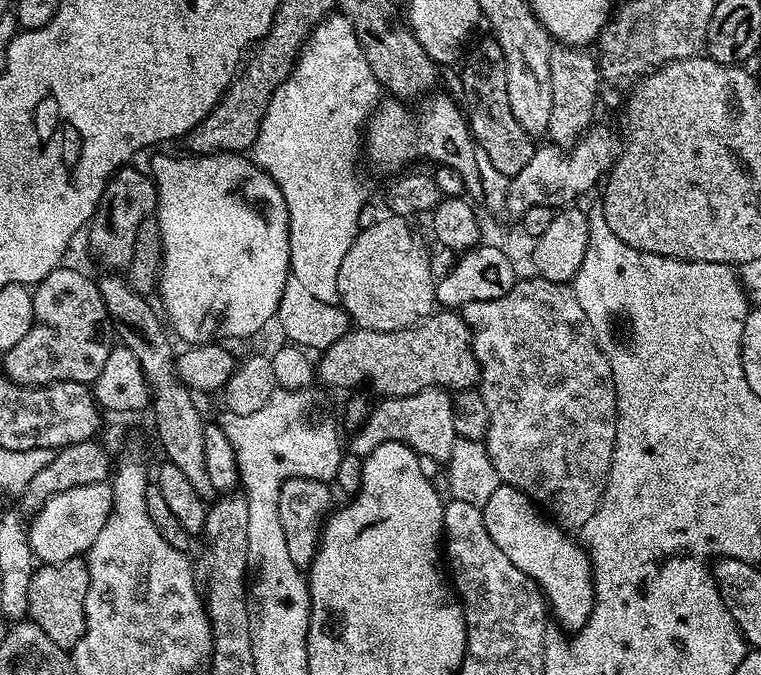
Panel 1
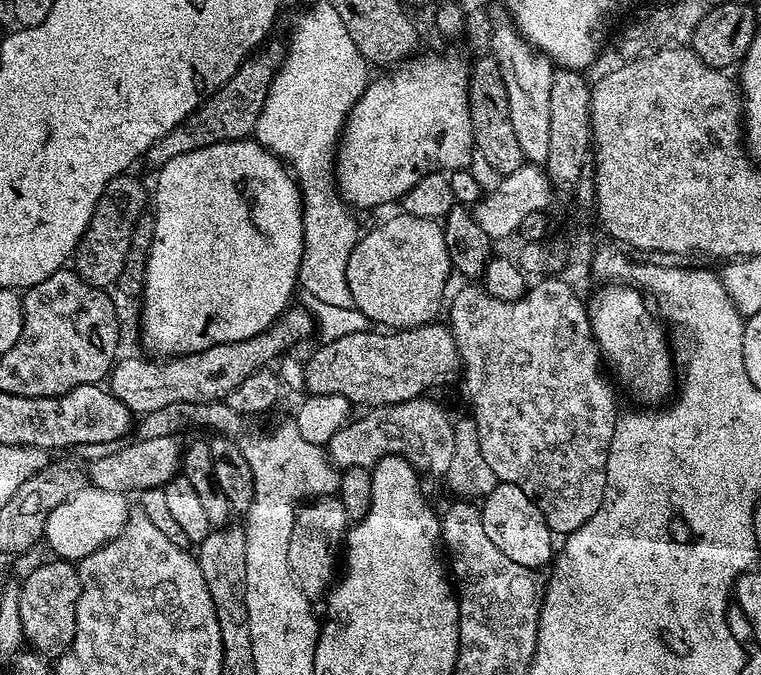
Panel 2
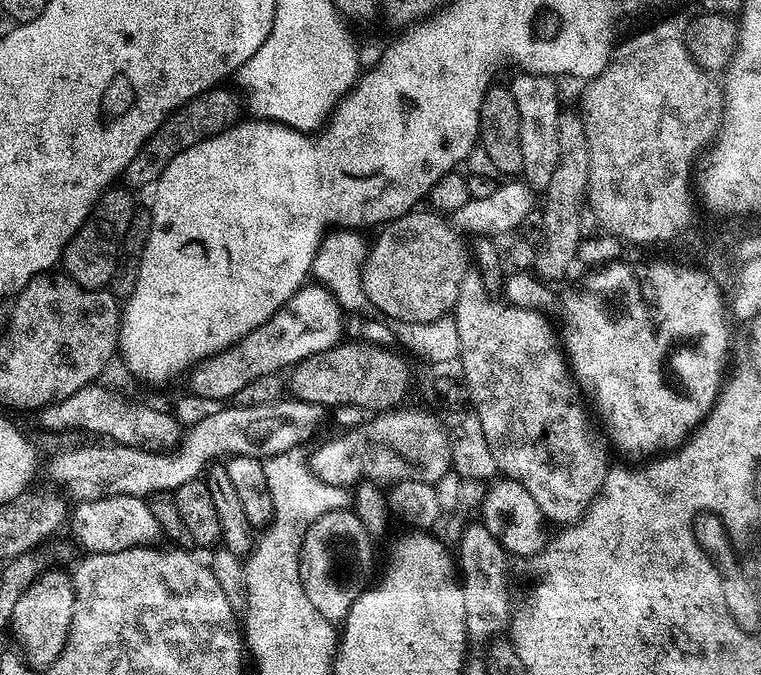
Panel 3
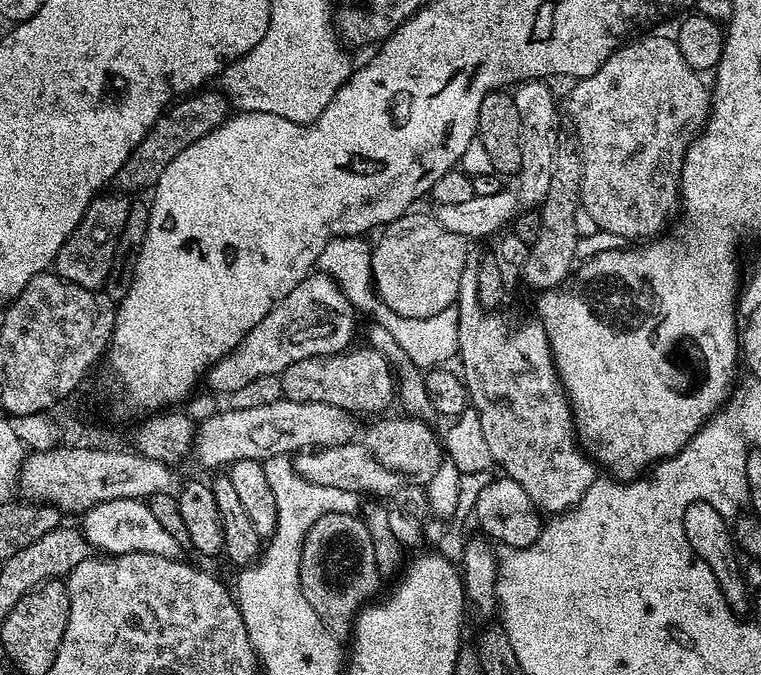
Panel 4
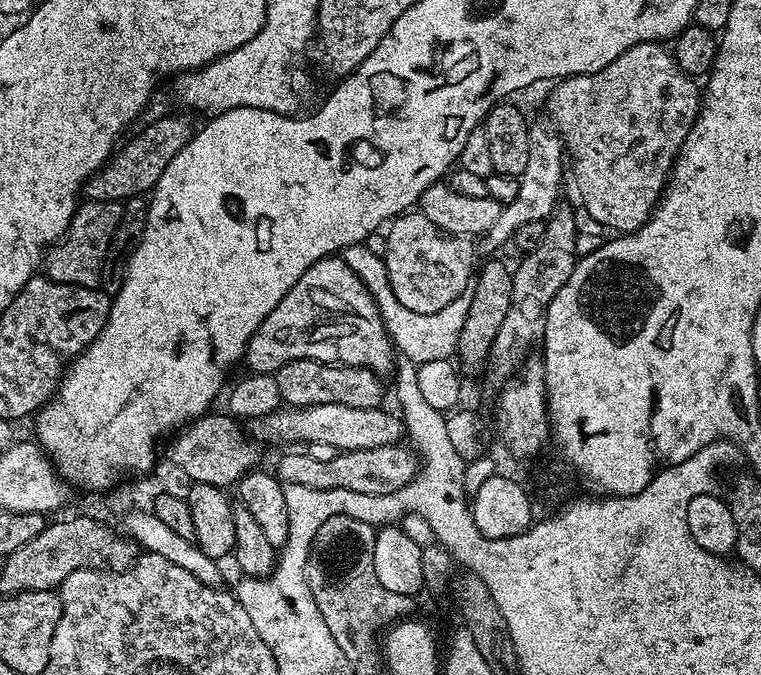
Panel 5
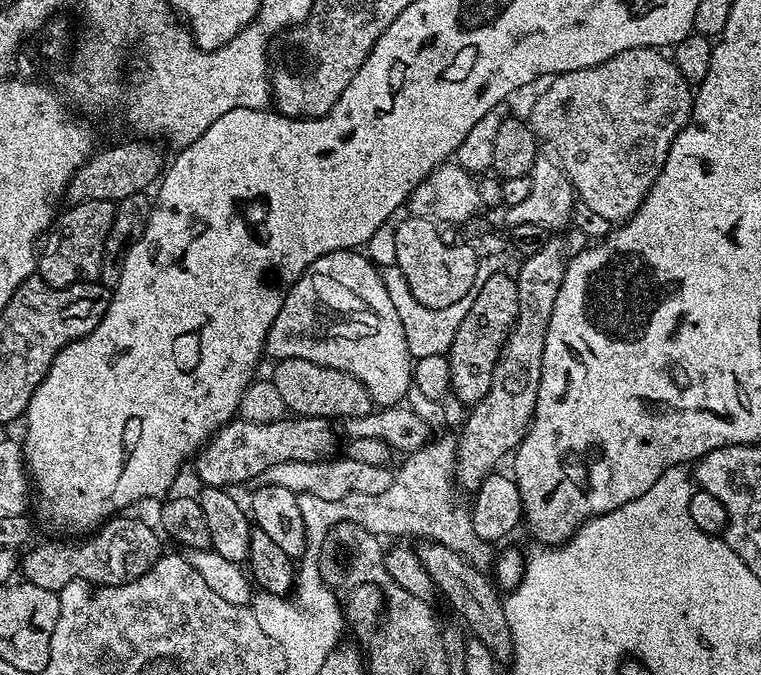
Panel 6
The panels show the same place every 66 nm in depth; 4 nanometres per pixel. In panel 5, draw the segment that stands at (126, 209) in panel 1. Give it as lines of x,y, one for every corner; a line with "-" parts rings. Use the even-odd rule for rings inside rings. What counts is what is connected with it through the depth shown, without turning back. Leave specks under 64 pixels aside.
85,199
73,214
70,226
66,226
64,233
43,253
42,268
48,279
74,286
97,287
102,278
106,250
110,250
123,209
124,205
119,200

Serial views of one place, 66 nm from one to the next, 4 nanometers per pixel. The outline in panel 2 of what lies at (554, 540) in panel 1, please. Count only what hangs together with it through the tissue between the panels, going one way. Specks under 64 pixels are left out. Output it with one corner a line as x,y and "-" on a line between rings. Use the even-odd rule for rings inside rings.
497,483
496,489
483,498
479,509
487,536
494,541
494,546
498,546
498,550
502,550
502,554
506,554
506,558
518,562
518,566
526,566
533,570
540,570
543,564
553,563
554,533
548,529
542,510
538,510
538,506
534,506
534,502
526,498
522,490
518,490
518,486

